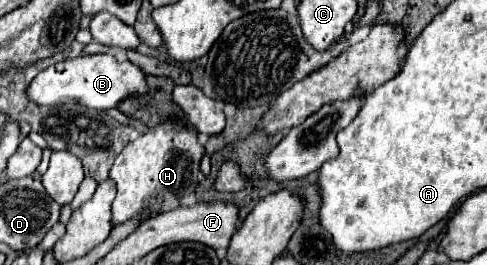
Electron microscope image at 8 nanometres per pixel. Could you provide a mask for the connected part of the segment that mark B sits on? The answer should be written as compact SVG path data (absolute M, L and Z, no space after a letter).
M94 54L94 56L78 56L74 60L58 62L44 72L40 72L32 84L28 86L28 98L36 104L66 104L78 102L88 108L116 108L122 100L130 96L146 96L148 84L146 74L134 66L132 62L118 62L112 54Z

